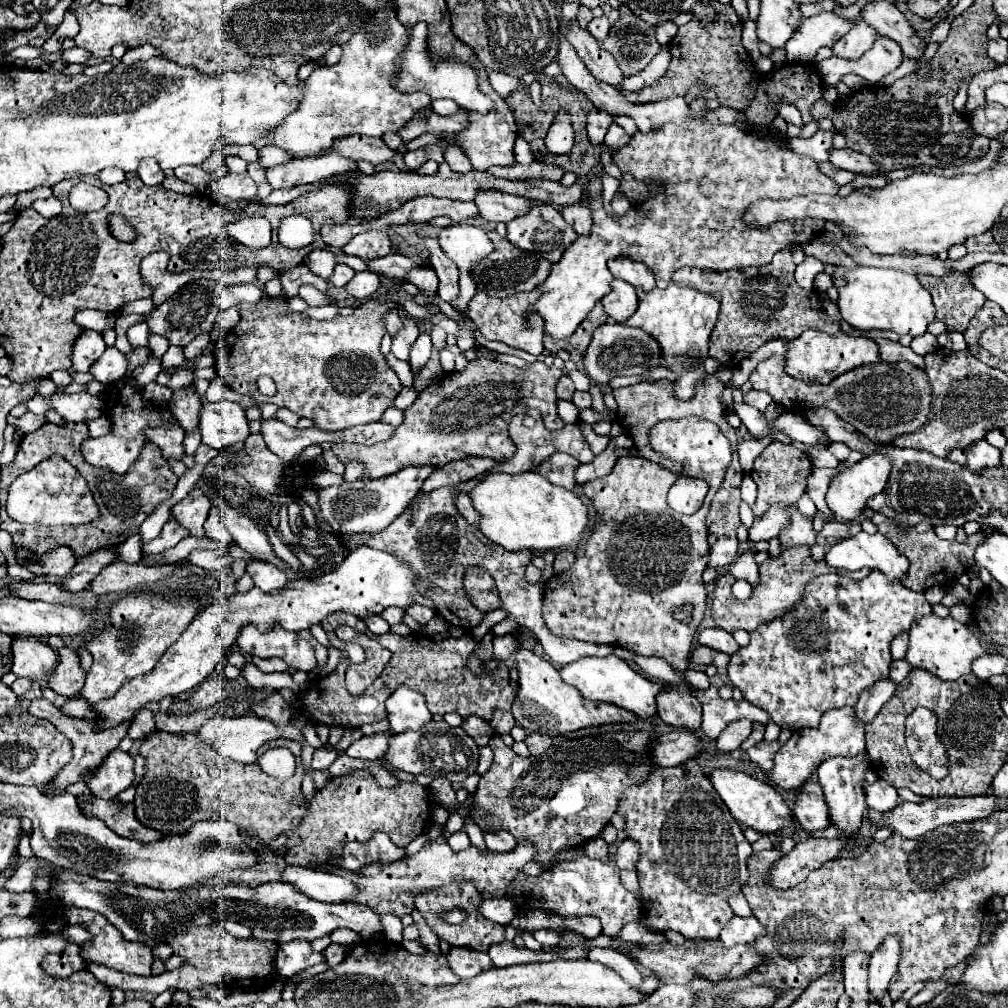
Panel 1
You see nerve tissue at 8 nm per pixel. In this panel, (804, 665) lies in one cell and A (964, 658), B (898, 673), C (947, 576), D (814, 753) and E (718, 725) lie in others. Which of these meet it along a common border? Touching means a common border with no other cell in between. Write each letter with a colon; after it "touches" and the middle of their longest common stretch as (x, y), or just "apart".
A: touches (919, 618)
B: touches (889, 667)
C: touches (910, 588)
D: touches (822, 716)
E: touches (758, 707)

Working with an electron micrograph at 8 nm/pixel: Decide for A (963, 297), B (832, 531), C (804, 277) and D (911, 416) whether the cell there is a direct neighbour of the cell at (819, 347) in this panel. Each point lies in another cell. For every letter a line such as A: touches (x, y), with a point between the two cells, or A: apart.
A: apart
B: apart
C: apart
D: touches (831, 379)

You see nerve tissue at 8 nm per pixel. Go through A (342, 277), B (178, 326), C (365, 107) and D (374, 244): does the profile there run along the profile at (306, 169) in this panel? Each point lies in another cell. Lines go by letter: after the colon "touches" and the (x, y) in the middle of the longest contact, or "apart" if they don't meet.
A: apart
B: apart
C: touches (312, 156)
D: apart

